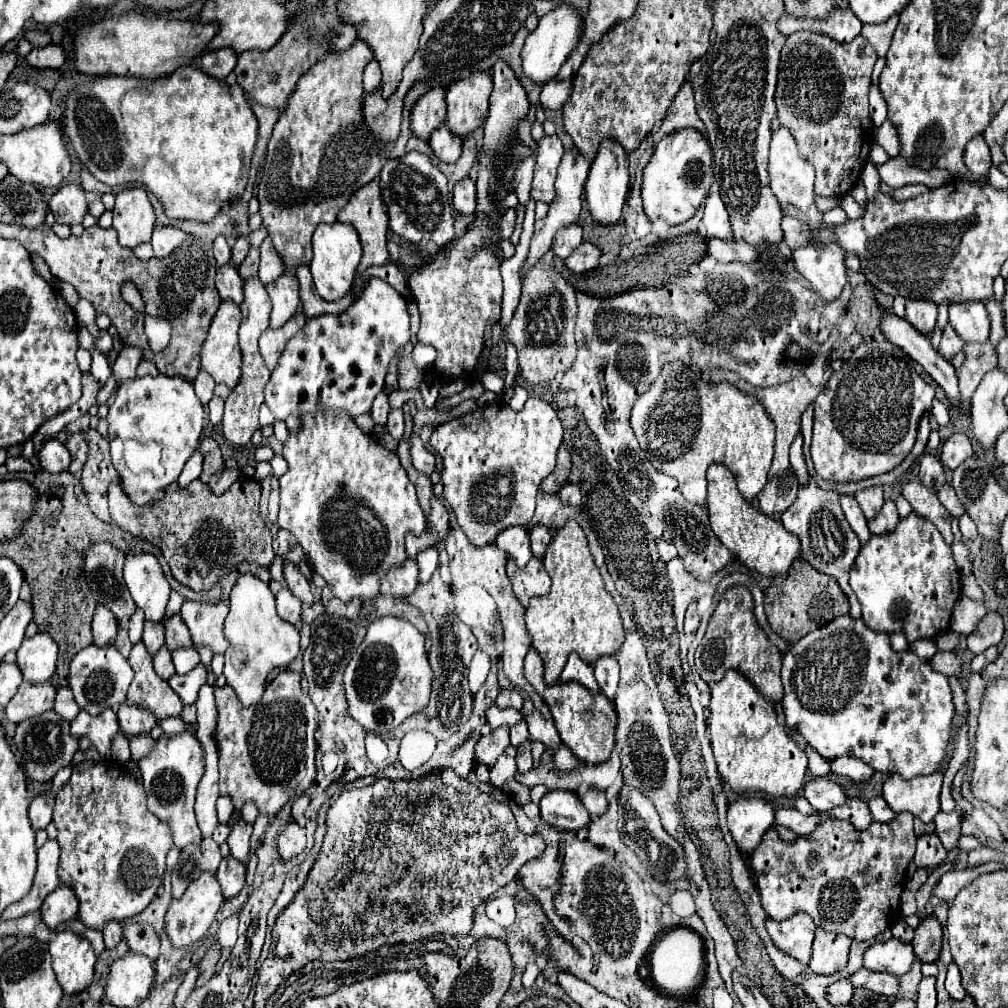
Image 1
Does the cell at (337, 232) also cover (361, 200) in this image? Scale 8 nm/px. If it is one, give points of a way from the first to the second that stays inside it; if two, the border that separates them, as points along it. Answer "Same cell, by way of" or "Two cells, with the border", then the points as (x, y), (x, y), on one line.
Two cells, with the border (338, 221), (350, 224), (352, 227), (354, 227), (354, 229), (358, 232), (360, 243), (363, 247), (363, 255), (360, 264), (356, 269), (356, 281)

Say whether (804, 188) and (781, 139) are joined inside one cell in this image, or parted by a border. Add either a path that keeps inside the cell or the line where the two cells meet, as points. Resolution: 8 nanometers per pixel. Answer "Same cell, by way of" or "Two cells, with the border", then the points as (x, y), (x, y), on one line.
Same cell, by way of (784, 167)

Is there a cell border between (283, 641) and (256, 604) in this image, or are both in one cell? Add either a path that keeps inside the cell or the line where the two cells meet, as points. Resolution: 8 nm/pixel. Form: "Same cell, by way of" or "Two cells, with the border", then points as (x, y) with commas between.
Same cell, by way of (260, 619)

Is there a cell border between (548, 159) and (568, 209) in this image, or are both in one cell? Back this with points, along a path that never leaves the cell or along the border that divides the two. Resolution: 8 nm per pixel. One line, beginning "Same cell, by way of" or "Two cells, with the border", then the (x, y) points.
Two cells, with the border (549, 204), (553, 203), (555, 197), (555, 182), (557, 179), (558, 167), (560, 166), (562, 157), (564, 156), (565, 152)

